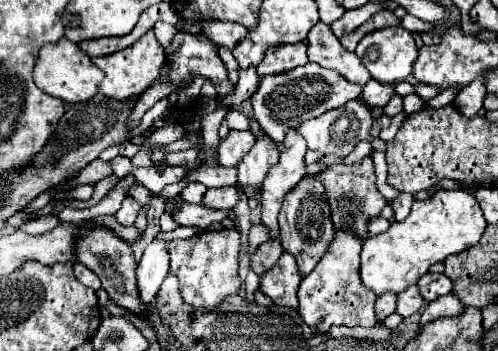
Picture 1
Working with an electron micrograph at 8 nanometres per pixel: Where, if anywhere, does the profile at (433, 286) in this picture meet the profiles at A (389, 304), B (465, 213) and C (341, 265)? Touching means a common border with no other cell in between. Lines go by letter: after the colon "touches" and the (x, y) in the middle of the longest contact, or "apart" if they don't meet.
A: apart
B: touches (421, 276)
C: apart

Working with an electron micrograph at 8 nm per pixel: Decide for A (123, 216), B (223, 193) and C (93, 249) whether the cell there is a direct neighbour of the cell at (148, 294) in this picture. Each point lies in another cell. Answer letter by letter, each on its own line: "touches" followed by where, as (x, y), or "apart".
A: apart
B: apart
C: touches (138, 287)

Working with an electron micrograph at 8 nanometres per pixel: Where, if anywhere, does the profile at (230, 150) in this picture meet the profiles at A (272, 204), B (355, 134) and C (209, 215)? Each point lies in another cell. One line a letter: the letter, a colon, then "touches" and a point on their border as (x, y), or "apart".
A: apart
B: apart
C: apart

